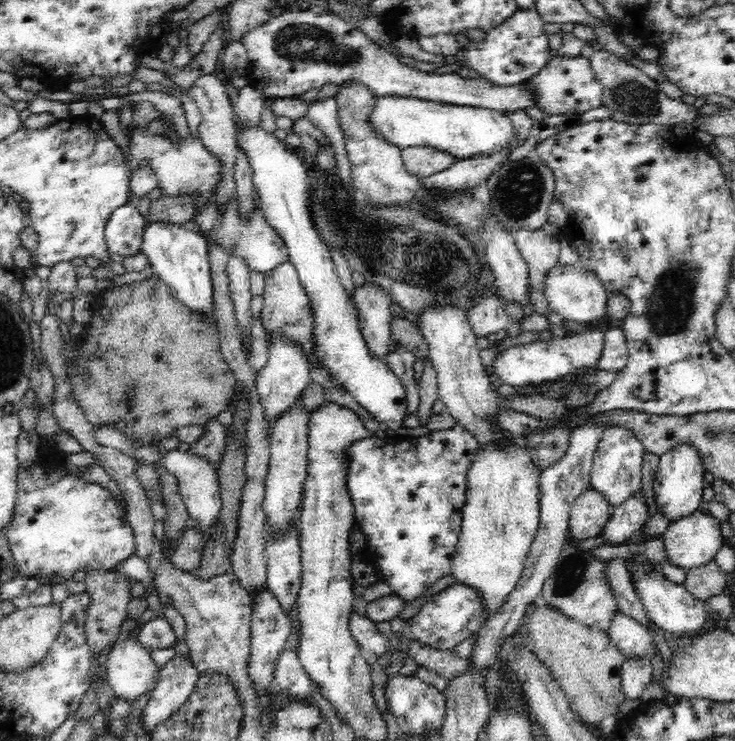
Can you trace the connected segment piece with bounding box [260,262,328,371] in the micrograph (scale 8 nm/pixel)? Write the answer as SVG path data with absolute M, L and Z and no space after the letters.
M284 262L270 273L265 273L266 286L263 294L264 304L260 313L263 330L267 336L267 348L270 349L275 341L283 344L294 344L303 356L307 357L310 368L326 368L317 357L316 349L316 312L312 307L305 286L302 286L296 268L290 262Z

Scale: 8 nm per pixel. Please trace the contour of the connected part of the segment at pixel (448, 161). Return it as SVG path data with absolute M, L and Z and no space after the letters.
M427 147L401 150L401 158L407 172L421 180L447 170L458 160L449 153Z

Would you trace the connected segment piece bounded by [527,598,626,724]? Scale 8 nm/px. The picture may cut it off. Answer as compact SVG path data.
M540 598L536 600L536 608L533 609L527 629L528 647L550 671L553 680L560 684L571 710L576 710L584 722L600 724L606 716L618 712L626 698L621 680L621 666L625 657L605 632L570 621L554 609L549 609Z

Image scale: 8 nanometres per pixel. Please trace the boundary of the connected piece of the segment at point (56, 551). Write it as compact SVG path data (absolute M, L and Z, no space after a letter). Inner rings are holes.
M52 462L52 472L42 466L24 468L17 474L17 499L12 510L12 517L5 532L10 550L16 560L18 573L24 577L42 580L52 576L64 576L71 579L74 572L90 572L90 570L113 570L124 560L135 554L135 538L133 526L126 521L126 510L122 499L96 482L84 482L80 476L72 476L66 469L62 474L62 462Z

